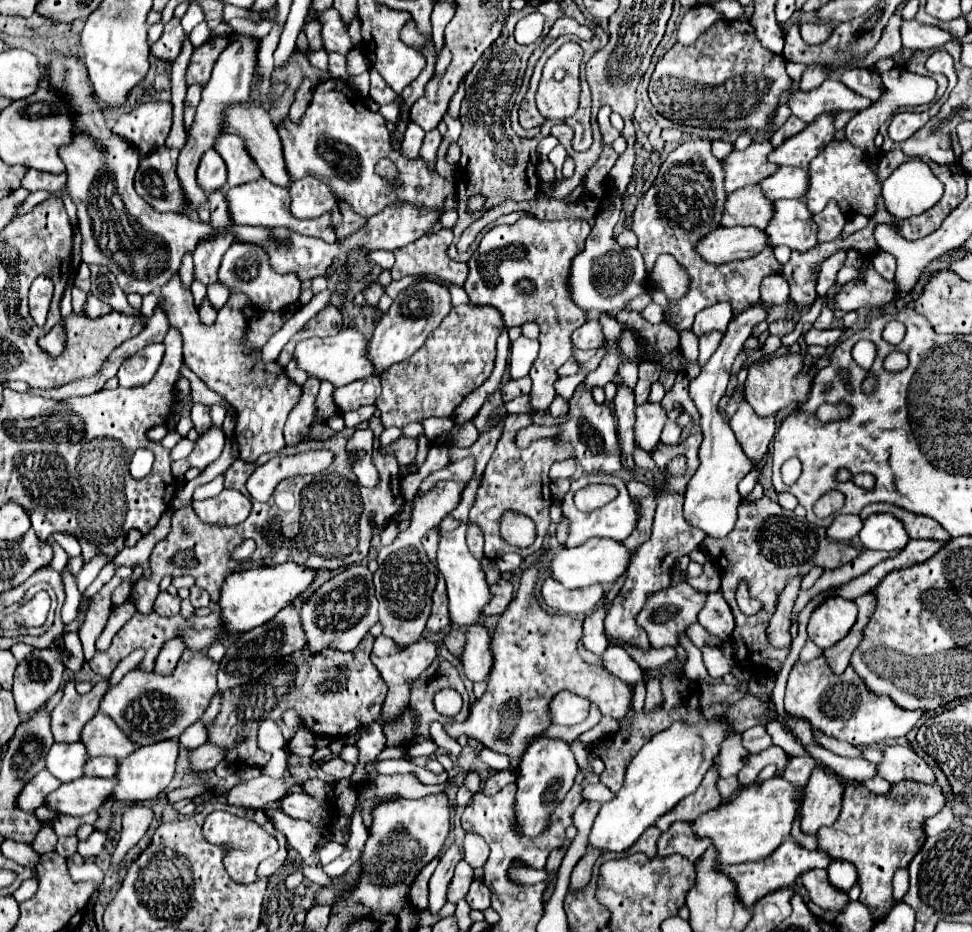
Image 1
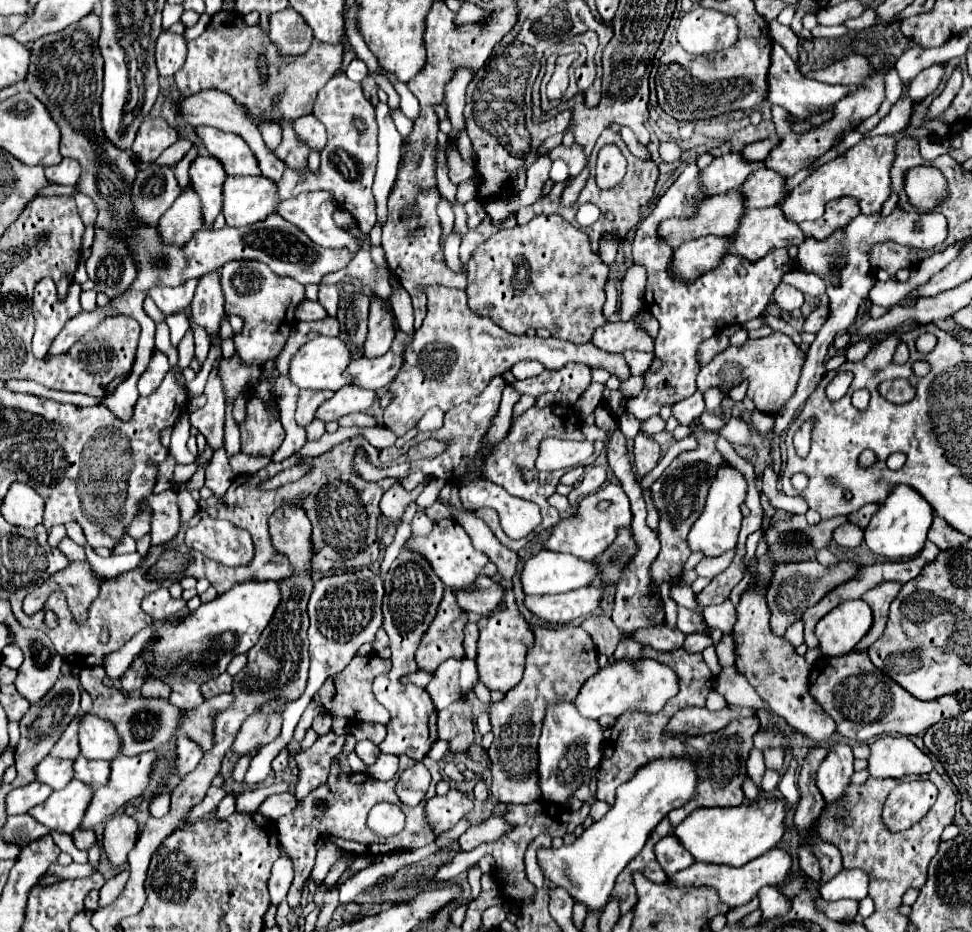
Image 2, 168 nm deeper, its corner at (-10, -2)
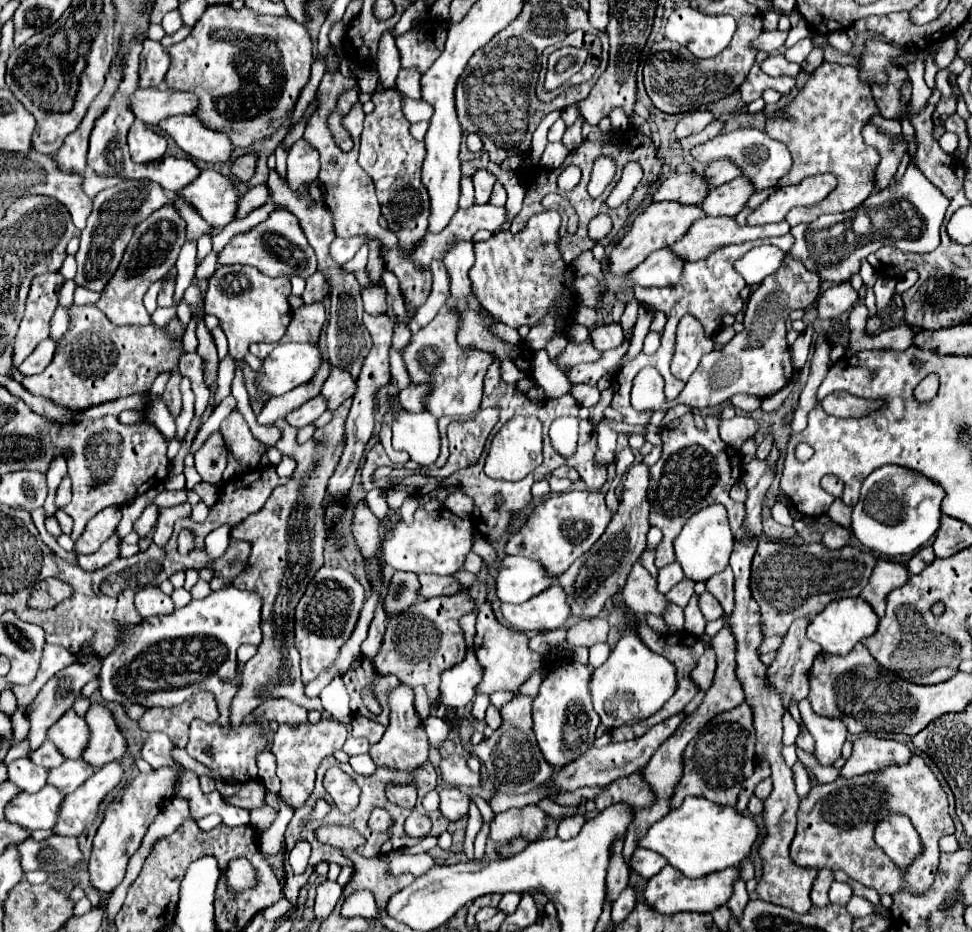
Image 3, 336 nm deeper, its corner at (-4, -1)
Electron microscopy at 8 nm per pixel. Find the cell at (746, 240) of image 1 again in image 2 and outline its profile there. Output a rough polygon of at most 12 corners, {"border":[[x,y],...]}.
{"border":[[704,236],[674,252],[674,274],[686,280],[714,270],[730,236]]}

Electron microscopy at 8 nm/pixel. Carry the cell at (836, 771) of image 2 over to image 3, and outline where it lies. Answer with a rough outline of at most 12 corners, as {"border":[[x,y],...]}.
{"border":[[808,701],[798,705],[816,739],[816,757],[832,765],[848,729],[840,719],[820,717]]}

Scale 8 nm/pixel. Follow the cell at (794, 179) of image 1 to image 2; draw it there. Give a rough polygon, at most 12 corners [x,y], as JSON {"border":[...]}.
{"border":[[770,168],[752,174],[744,196],[746,208],[782,204],[788,196],[786,176]]}

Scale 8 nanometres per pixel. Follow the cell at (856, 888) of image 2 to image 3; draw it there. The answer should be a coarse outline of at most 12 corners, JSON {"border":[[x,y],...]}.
{"border":[[834,881],[832,903],[846,905],[852,897],[848,883]]}

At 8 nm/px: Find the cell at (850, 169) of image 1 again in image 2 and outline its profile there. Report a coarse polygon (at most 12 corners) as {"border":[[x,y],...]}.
{"border":[[874,136],[814,170],[784,214],[818,220],[854,196],[876,214],[890,196],[894,138]]}

